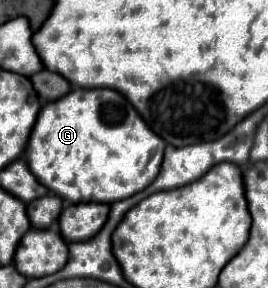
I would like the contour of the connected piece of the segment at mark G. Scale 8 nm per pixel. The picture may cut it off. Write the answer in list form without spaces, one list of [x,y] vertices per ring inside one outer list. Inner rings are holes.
[[[73,89],[69,95],[47,103],[27,143],[27,163],[39,183],[69,203],[115,203],[127,199],[153,183],[161,171],[167,143],[149,129],[135,107],[115,89]]]

